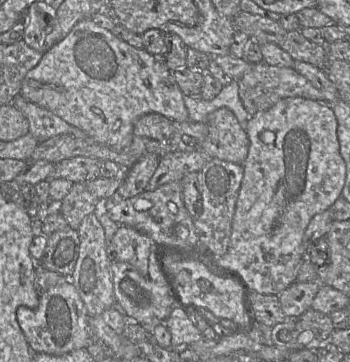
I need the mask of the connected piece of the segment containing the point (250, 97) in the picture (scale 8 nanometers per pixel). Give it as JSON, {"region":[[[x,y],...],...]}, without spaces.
{"region":[[[262,61],[257,64],[252,64],[237,79],[237,82],[239,97],[249,117],[268,110],[278,101],[285,98],[302,97],[317,102],[324,102],[323,92],[315,88],[308,79],[299,74],[294,68],[270,66]]]}

